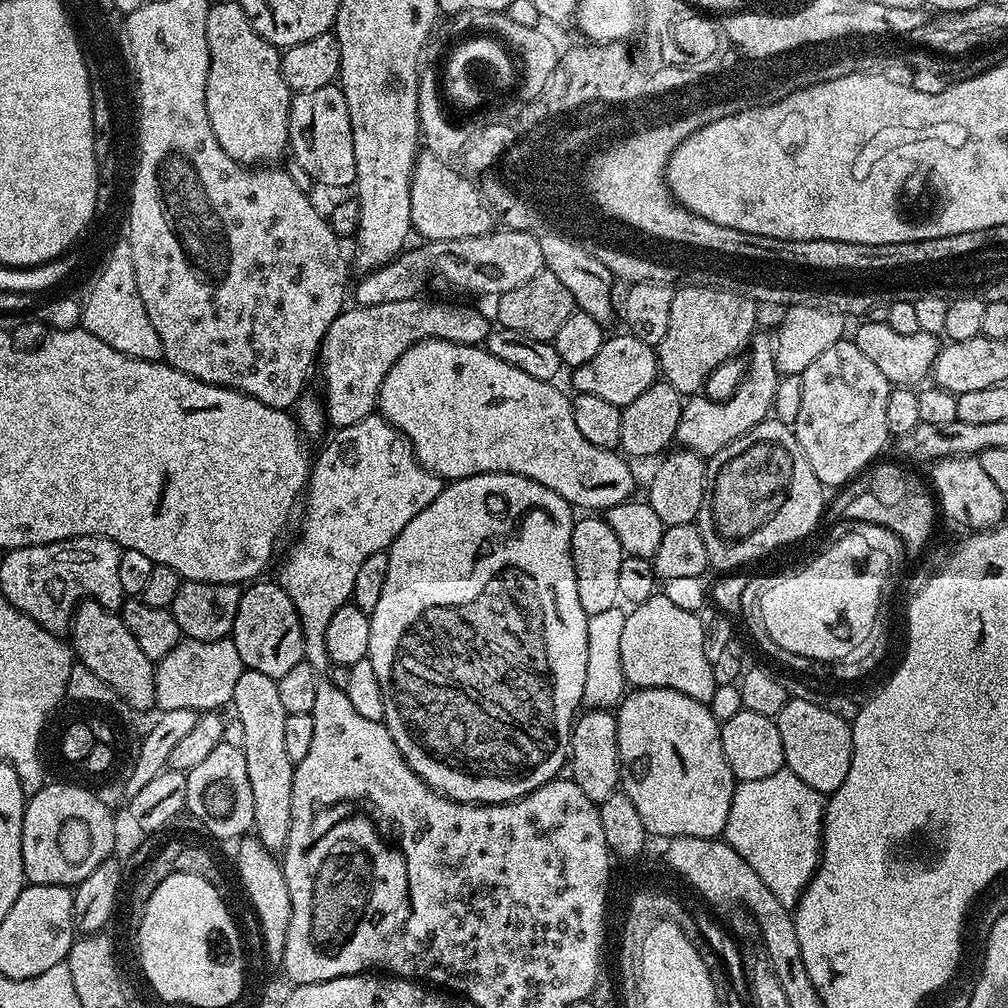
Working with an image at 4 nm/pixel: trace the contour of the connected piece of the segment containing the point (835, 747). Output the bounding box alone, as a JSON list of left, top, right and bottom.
[775,699,852,794]

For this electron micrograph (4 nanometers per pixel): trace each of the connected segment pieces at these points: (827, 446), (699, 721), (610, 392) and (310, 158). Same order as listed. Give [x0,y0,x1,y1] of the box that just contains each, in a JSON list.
[[790,338,893,489],[615,688,737,838],[570,334,658,410],[288,83,356,189]]

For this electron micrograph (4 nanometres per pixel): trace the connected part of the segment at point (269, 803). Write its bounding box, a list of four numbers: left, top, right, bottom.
[231,670,293,852]

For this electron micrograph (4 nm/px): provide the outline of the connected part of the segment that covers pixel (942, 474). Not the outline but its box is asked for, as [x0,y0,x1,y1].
[931,456,1006,530]

